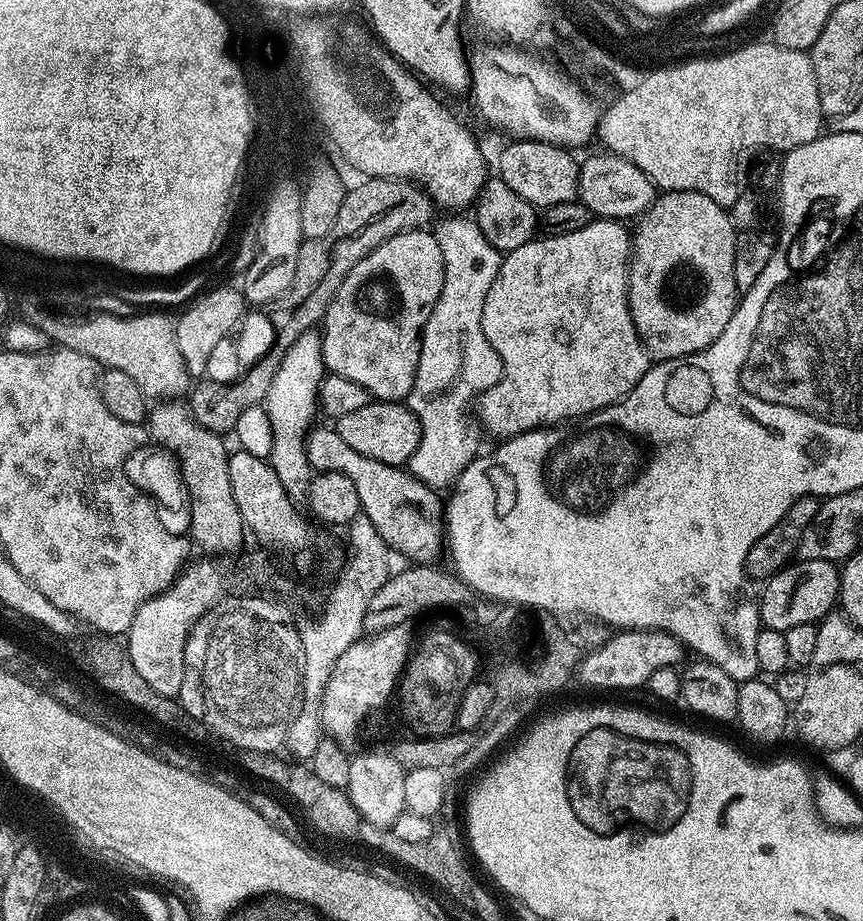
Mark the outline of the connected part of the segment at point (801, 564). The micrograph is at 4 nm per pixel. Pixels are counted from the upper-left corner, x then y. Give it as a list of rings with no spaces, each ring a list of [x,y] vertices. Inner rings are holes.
[[[801,560],[789,563],[781,572],[776,572],[768,580],[763,581],[764,593],[759,593],[760,622],[770,630],[785,632],[790,626],[816,624],[829,615],[837,607],[840,594],[840,568],[831,560]]]

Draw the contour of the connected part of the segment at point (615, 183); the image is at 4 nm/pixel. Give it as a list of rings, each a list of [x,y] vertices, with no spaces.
[[[603,155],[583,157],[578,178],[578,199],[596,218],[628,222],[631,216],[643,216],[658,195],[656,185],[634,162],[621,156]]]

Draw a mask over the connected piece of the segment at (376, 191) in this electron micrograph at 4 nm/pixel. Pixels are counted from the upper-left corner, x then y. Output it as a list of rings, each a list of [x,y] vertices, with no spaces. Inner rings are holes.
[[[393,176],[364,178],[361,181],[357,188],[349,187],[345,191],[340,215],[344,218],[349,216],[350,219],[357,220],[358,223],[364,225],[357,232],[344,233],[337,231],[332,234],[332,244],[328,248],[328,260],[326,260],[324,276],[320,276],[318,282],[310,284],[312,290],[288,288],[287,292],[284,293],[286,302],[294,302],[292,304],[292,320],[294,320],[296,308],[300,306],[298,302],[304,302],[308,292],[312,292],[310,300],[320,298],[322,304],[328,308],[338,290],[338,286],[342,282],[342,278],[346,278],[348,271],[358,262],[362,262],[362,258],[366,258],[366,254],[370,254],[375,248],[382,246],[382,242],[386,242],[398,234],[423,229],[427,225],[424,223],[428,219],[430,219],[429,221],[433,219],[433,202],[419,184],[411,180],[396,180]],[[318,294],[322,294],[322,296],[318,296]]]

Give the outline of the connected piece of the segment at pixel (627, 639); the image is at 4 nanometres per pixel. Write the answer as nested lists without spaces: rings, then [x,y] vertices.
[[[629,628],[609,635],[604,643],[593,648],[578,665],[578,680],[588,688],[641,688],[650,674],[659,668],[679,665],[686,648],[669,632],[648,628]]]

